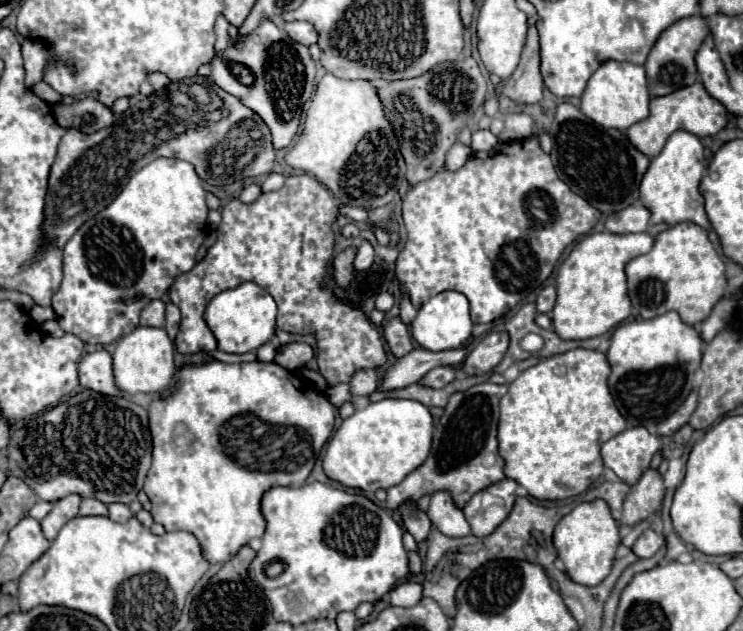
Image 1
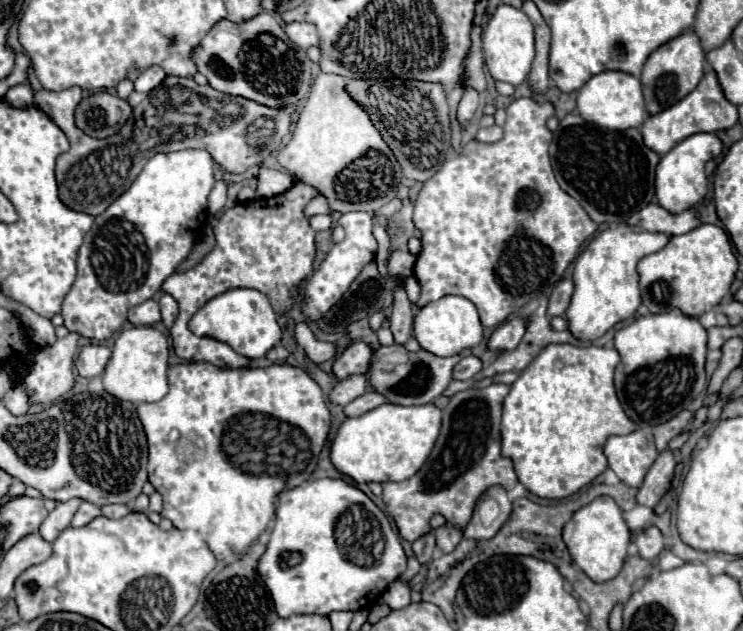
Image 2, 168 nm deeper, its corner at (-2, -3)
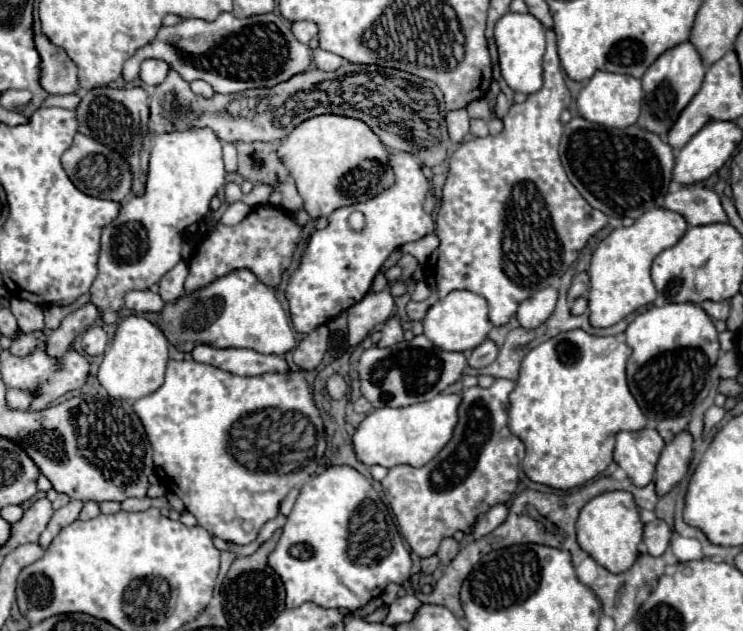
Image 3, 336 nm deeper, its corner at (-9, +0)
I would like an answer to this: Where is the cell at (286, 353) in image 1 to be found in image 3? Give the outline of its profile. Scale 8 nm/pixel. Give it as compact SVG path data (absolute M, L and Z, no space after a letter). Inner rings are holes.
M387 289L379 293L369 293L361 303L353 305L347 313L349 343L359 345L377 325L385 323L393 315L393 307L395 303Z

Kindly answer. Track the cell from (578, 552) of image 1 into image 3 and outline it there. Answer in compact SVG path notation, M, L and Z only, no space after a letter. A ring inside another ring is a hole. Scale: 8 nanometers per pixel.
M607 491L593 497L579 513L577 519L577 541L583 551L587 551L601 567L611 573L627 571L637 555L639 543L643 539L643 523L639 519L639 507L629 491Z

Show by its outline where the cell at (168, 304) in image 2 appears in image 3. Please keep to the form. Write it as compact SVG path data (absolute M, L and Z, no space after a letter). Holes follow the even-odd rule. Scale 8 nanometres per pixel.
M179 261L171 271L167 271L159 281L159 295L163 301L175 301L183 293L183 283L187 277L187 263Z

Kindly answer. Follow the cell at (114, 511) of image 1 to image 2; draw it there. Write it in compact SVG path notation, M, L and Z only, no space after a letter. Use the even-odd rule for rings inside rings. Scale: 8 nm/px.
M110 504L110 506L104 506L102 508L102 514L106 518L112 518L112 520L120 520L124 516L130 514L130 508L126 504Z

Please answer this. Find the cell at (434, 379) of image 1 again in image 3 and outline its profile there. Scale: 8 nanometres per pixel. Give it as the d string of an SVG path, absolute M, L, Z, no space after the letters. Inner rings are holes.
M485 339L479 347L475 347L475 349L473 349L473 353L471 353L471 357L469 357L469 365L471 365L471 367L475 367L475 369L487 367L489 363L493 363L493 361L495 361L497 353L499 353L499 349L497 349L495 341Z

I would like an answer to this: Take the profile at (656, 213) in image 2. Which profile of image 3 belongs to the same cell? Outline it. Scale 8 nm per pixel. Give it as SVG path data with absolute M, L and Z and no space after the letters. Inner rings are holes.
M691 185L675 193L667 193L663 207L685 215L689 225L709 225L727 221L719 195L703 185Z

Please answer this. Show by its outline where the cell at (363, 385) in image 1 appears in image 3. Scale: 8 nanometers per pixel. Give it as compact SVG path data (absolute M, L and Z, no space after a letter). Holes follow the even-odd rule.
M331 375L329 381L327 381L327 393L333 397L333 399L341 399L349 393L349 385L343 381L341 375Z

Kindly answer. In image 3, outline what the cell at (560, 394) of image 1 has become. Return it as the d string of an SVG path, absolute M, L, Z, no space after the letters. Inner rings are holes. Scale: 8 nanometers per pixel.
M573 329L537 345L521 361L517 387L511 393L509 429L525 443L521 467L531 481L563 491L583 485L603 473L613 461L615 435L619 431L639 431L647 425L647 417L627 387L625 363L629 355L631 349L619 337L597 337L583 329Z

